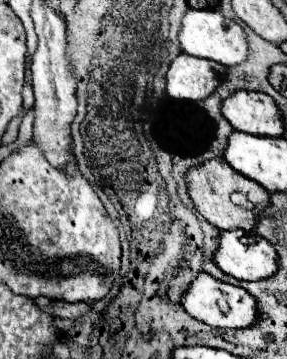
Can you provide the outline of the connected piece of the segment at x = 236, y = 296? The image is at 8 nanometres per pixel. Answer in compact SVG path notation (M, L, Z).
M200 272L196 276L194 282L190 282L190 286L182 292L180 298L182 308L196 320L214 326L214 328L244 328L250 326L256 320L256 302L254 298L238 286L214 280L208 272Z

